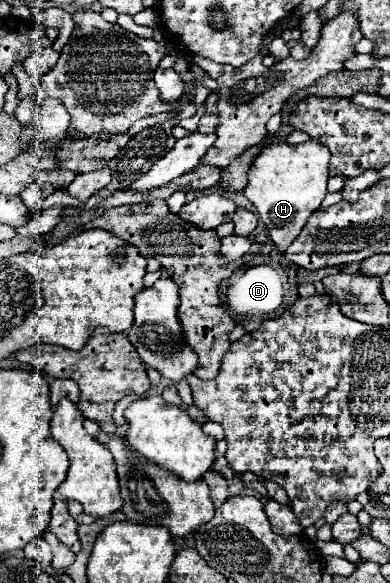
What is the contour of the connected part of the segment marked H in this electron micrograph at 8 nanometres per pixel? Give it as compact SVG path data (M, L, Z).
M305 141L299 145L291 143L269 143L259 159L253 161L249 169L249 183L243 189L247 199L255 205L255 211L265 225L269 239L279 251L285 251L291 241L301 233L311 213L321 207L321 201L327 193L329 177L329 159L331 151L319 141Z

